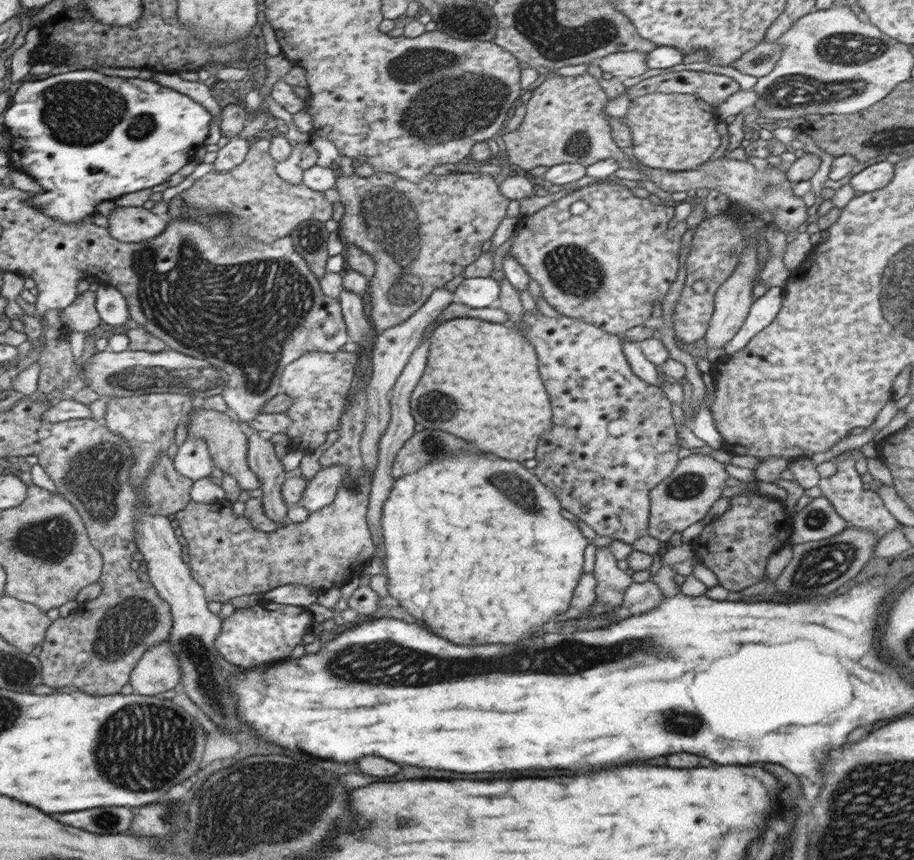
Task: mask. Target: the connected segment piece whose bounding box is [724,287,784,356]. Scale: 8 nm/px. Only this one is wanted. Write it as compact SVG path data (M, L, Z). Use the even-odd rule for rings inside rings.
M772 287L766 293L760 295L752 303L742 326L724 346L726 355L732 356L745 348L752 337L759 334L769 324L772 324L780 310L780 306L782 306L782 300L784 300L783 287Z

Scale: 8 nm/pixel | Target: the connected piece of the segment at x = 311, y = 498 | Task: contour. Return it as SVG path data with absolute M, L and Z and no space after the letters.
M328 466L321 469L307 482L298 504L304 506L310 513L324 508L335 499L338 488L345 482L348 474L347 466Z

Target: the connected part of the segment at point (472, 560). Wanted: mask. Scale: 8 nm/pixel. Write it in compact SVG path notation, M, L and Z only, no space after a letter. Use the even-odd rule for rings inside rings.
M460 452L460 454L452 454L452 458L436 458L436 460L424 463L415 472L404 474L396 479L393 484L382 509L383 548L385 549L383 564L389 596L399 600L400 605L408 610L410 615L425 622L428 631L456 644L516 642L516 640L522 641L528 637L534 637L534 626L542 626L546 622L553 624L559 616L564 614L564 611L568 611L574 589L582 577L586 547L590 543L597 547L608 547L614 541L609 536L596 536L592 540L584 537L578 525L562 515L562 505L556 495L540 482L533 470L526 469L521 462L488 458L488 454Z

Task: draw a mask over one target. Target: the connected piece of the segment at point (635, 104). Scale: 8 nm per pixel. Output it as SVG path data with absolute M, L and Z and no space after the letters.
M652 92L634 98L626 114L632 133L630 150L644 166L664 172L690 171L723 150L724 138L716 131L720 119L713 109L692 94Z

